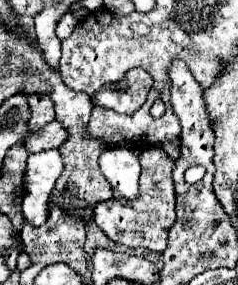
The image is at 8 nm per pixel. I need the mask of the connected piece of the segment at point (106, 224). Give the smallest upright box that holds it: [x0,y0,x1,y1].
[95,147,175,253]

